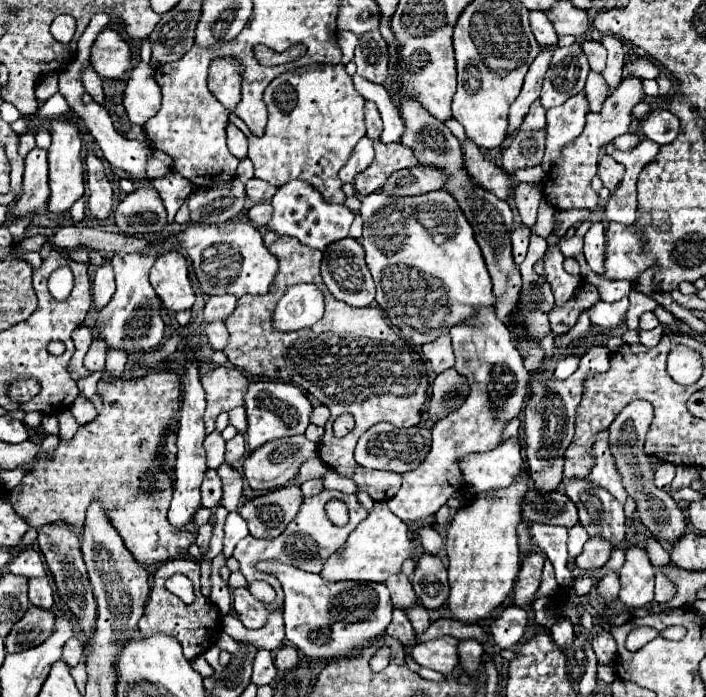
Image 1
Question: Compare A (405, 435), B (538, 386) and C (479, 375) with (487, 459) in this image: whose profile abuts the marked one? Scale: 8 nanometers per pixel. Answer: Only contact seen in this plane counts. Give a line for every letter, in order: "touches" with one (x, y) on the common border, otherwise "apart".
A: apart
B: touches (524, 453)
C: touches (471, 454)

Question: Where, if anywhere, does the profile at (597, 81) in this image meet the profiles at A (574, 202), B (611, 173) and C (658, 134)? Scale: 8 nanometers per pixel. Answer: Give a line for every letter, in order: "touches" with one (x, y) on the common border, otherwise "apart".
A: touches (602, 104)
B: apart
C: apart

